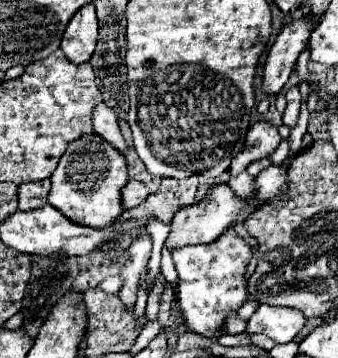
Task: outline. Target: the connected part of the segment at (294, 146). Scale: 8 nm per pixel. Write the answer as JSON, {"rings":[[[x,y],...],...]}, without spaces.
{"rings":[[[307,102],[301,104],[300,115],[298,117],[298,123],[294,129],[291,129],[289,141],[291,148],[291,155],[294,156],[300,152],[302,138],[307,132],[307,125],[309,120],[310,112],[307,107]]]}

